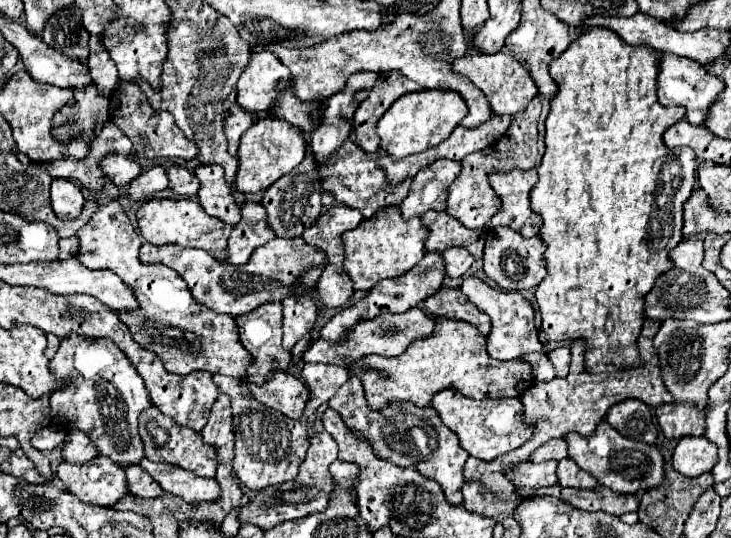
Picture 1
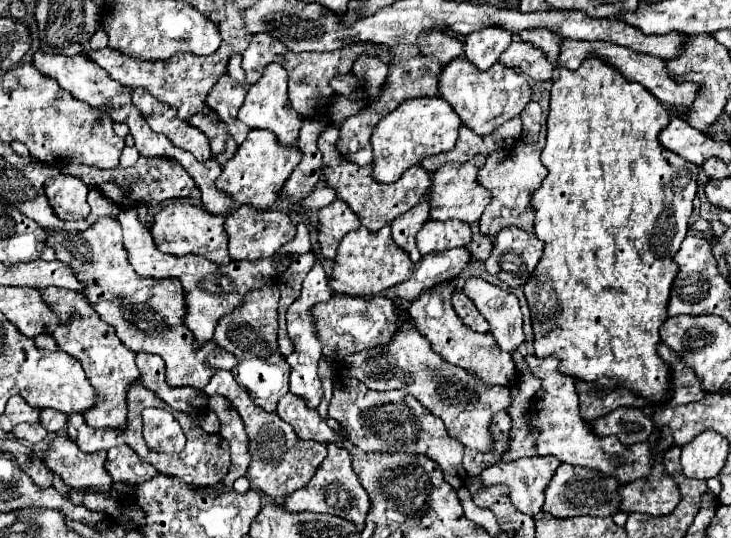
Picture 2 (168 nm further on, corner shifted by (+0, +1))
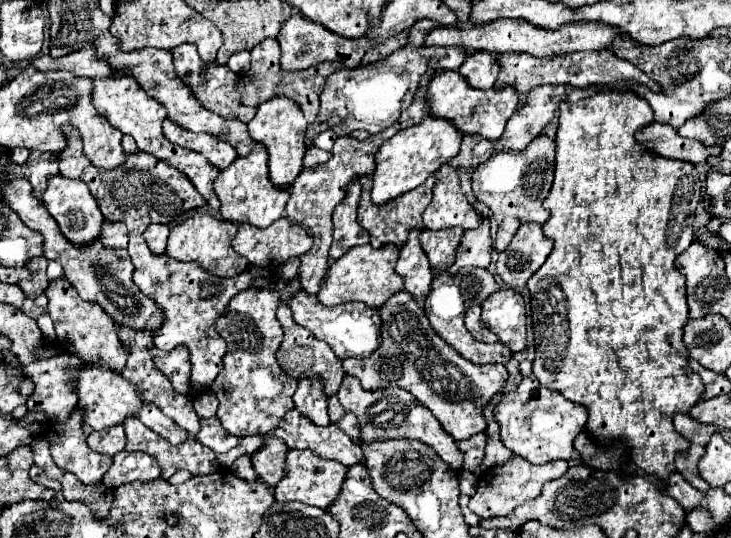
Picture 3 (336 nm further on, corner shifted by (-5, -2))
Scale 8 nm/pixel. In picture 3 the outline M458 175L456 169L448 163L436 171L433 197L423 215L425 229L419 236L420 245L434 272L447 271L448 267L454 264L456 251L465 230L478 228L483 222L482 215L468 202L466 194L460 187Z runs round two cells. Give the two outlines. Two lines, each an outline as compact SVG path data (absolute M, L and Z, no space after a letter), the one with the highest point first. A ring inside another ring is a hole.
M448 163L436 171L433 197L423 215L425 229L460 227L465 231L482 225L483 217L468 202L458 175L456 169Z
M460 227L444 230L423 229L419 236L420 245L434 272L447 271L448 267L454 264L464 232Z

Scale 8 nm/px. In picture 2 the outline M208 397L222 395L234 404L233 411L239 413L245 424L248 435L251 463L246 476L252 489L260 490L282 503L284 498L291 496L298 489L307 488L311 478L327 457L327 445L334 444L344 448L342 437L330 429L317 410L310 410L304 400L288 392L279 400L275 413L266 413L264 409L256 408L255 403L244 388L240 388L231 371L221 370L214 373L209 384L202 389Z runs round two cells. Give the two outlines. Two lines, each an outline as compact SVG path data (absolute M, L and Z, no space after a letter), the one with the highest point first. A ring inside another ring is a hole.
M221 370L214 373L209 384L202 389L208 397L222 395L234 404L233 411L239 413L245 424L248 435L249 453L251 463L246 476L249 479L252 489L260 490L261 494L268 495L282 503L284 498L291 496L298 489L307 488L311 478L323 464L327 457L327 445L319 444L318 441L303 441L296 435L295 430L283 421L277 413L266 413L264 409L256 408L255 403L244 388L240 388L231 371Z
M288 392L279 400L277 415L295 430L303 441L318 441L319 444L334 444L344 448L342 437L330 429L317 410L310 410L304 400Z

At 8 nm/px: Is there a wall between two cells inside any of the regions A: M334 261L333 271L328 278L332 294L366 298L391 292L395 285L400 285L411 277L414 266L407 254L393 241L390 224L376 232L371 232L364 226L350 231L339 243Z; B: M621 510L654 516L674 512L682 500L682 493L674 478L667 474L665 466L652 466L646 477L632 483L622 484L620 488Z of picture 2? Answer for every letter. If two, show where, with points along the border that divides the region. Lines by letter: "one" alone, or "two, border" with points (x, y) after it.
A: one
B: one

